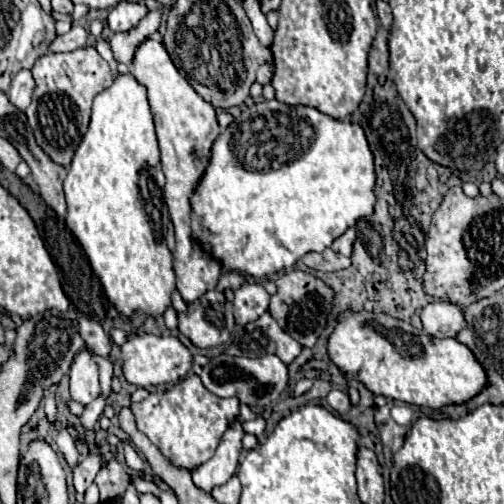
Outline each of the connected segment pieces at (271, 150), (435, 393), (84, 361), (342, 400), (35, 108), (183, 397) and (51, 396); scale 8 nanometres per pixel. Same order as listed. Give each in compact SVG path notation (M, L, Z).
M277 100L253 104L249 108L243 108L241 116L237 120L233 120L213 142L209 166L205 168L205 174L201 176L201 180L197 182L197 186L191 194L191 208L193 208L193 212L191 212L191 234L193 234L193 240L197 244L201 244L203 250L209 250L209 254L213 254L213 258L217 258L227 270L239 272L241 276L265 278L265 276L271 276L271 274L275 274L283 268L293 266L307 252L323 252L349 226L355 226L355 222L359 218L371 216L373 214L373 204L375 204L373 188L375 188L373 154L369 150L367 138L365 138L359 124L329 118L323 112L319 112L315 108L309 108L309 106L287 106L287 104L281 104Z
M341 312L327 340L327 356L347 378L363 382L373 394L417 406L461 404L487 384L487 374L465 344L455 338L433 338L383 312Z
M81 350L71 364L71 398L83 406L99 396L99 370L87 350Z
M331 390L329 396L327 396L327 402L329 402L329 406L331 406L335 412L339 412L339 414L347 414L349 408L351 408L349 396L347 396L345 392L341 392L341 390Z
M85 46L73 52L61 52L61 54L49 52L41 56L33 66L33 76L35 76L37 88L33 92L31 106L25 110L27 122L41 150L53 162L67 168L89 126L93 98L101 90L113 84L111 68L93 46Z
M189 374L181 382L173 384L169 392L151 392L143 402L131 404L131 410L135 414L137 428L169 462L179 468L193 470L215 454L223 432L239 414L239 400L211 394L197 374Z
M54 384L44 395L44 411L49 422L54 423L56 421L57 410L55 393L58 388L58 384Z

